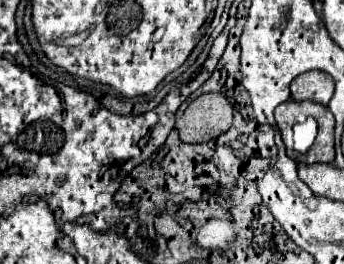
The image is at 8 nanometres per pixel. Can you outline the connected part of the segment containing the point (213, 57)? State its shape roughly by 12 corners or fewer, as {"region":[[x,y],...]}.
{"region":[[220,33],[214,41],[208,59],[202,67],[216,69],[226,43],[228,33]]}

